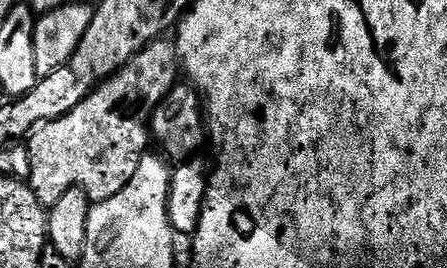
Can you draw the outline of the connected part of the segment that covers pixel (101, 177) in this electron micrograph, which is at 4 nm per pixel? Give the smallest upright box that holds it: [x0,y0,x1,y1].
[25,40,180,206]

